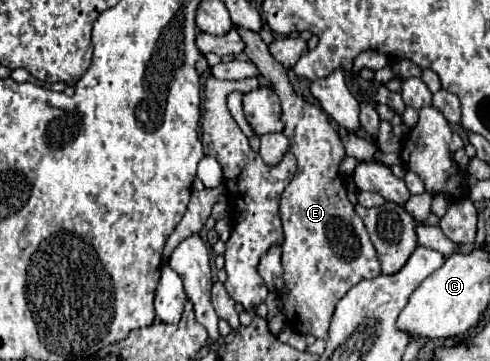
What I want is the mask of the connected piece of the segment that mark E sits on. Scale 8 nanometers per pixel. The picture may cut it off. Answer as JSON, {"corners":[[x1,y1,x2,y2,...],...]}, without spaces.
{"corners":[[234,25,234,29,240,33,240,37,244,41,244,53,250,57,250,61,254,61,258,71,272,81,274,91,280,97,284,125,286,125,284,135,288,137,290,151,296,155,296,161,298,161,298,171,280,197,280,219,282,219,282,227,284,227,284,243,282,243,284,289,280,293,280,299,284,303,282,313,284,313,286,325,292,331,302,333,302,335,310,333,316,339,328,339,328,325,330,325,336,303,362,279,378,277,380,263,378,263,374,245,368,237,366,225,360,219,360,215,356,213,354,205,348,201,346,189,338,177,338,163,346,157,344,145,340,143,340,133,334,129,328,115,320,107,306,103,300,95,294,93,292,85,288,83,286,69,280,63,276,63,276,59,272,59,272,55,268,53,268,45,260,39,260,35,256,31,248,31,238,25]]}

